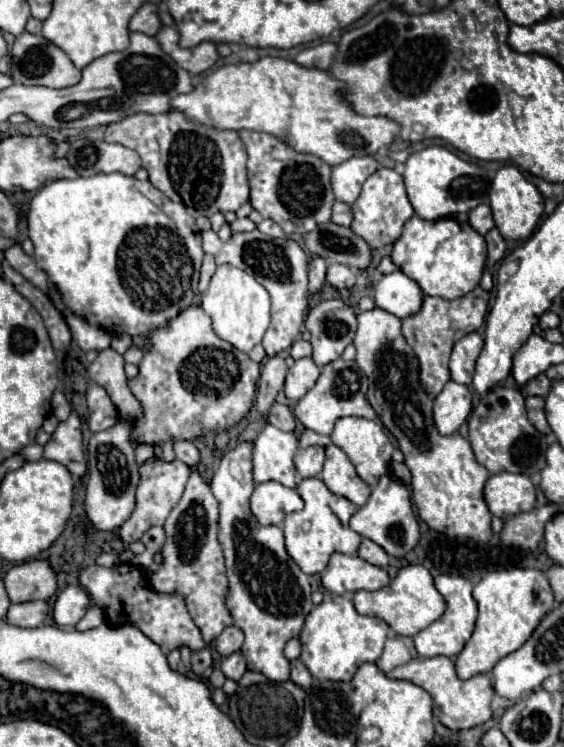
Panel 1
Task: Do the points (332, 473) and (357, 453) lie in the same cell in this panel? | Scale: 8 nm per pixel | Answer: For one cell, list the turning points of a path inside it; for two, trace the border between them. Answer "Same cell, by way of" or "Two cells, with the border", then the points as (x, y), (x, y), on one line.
Two cells, with the border (332, 444), (342, 449), (348, 455), (348, 459), (354, 465), (354, 469), (356, 469), (360, 479), (372, 488)

